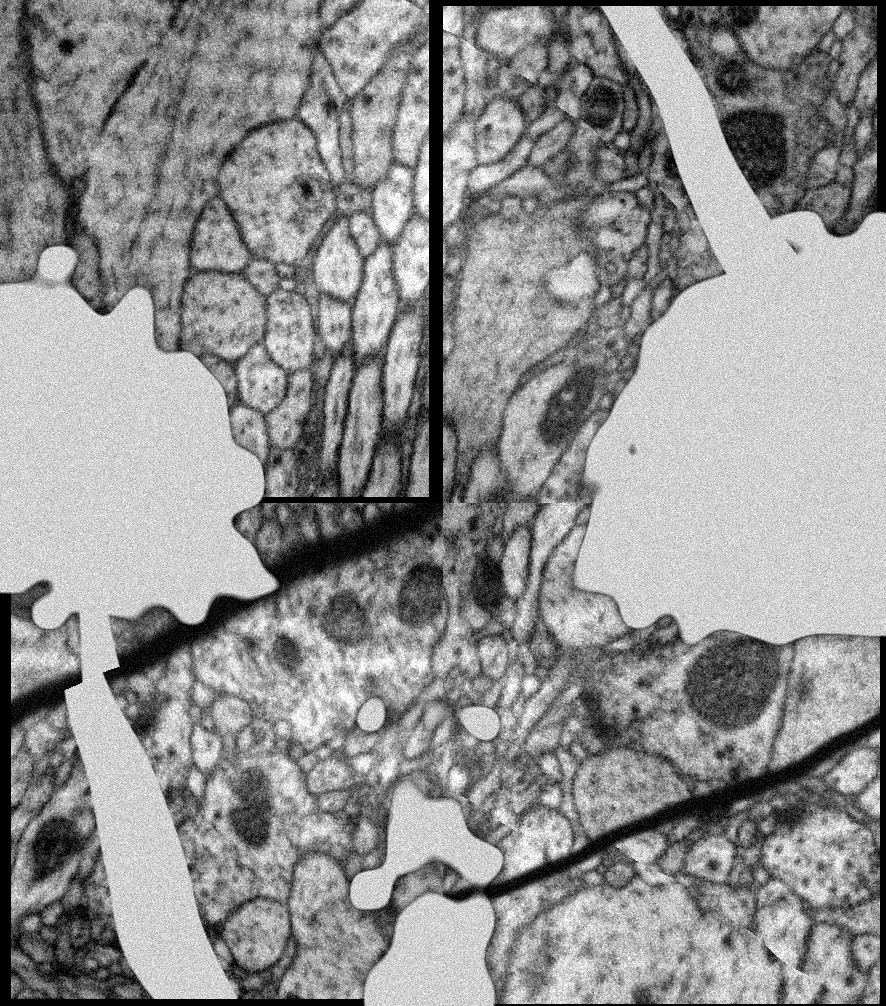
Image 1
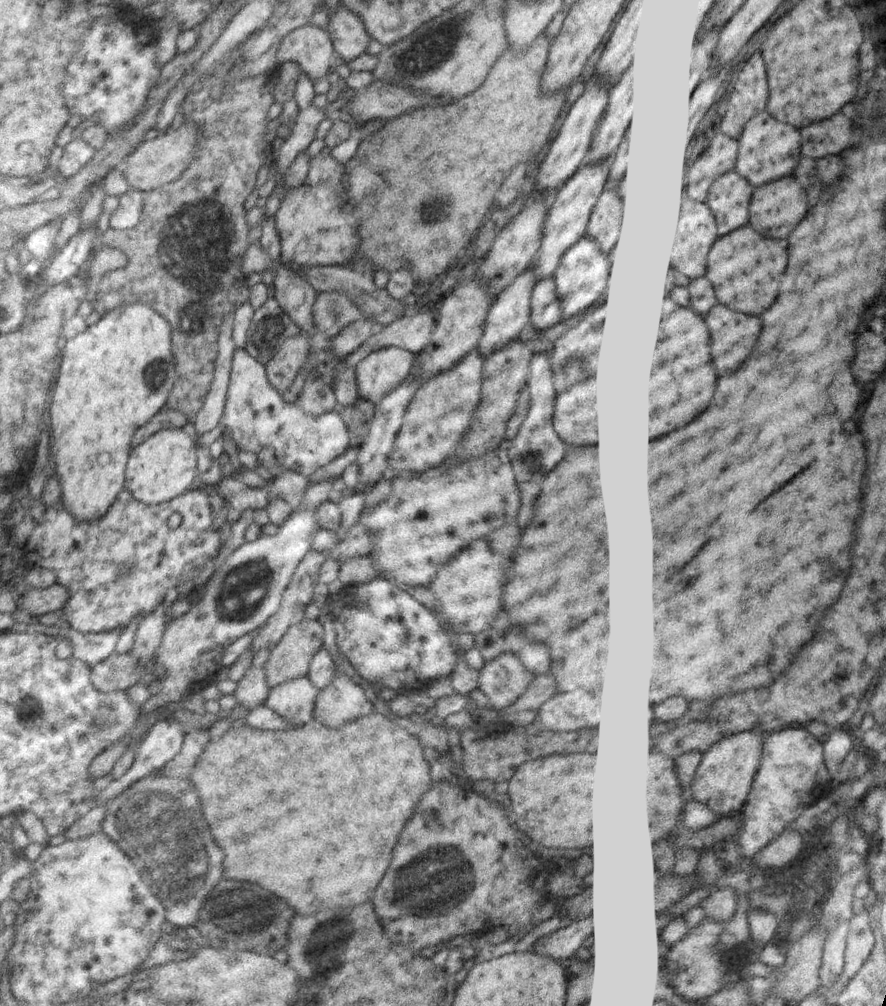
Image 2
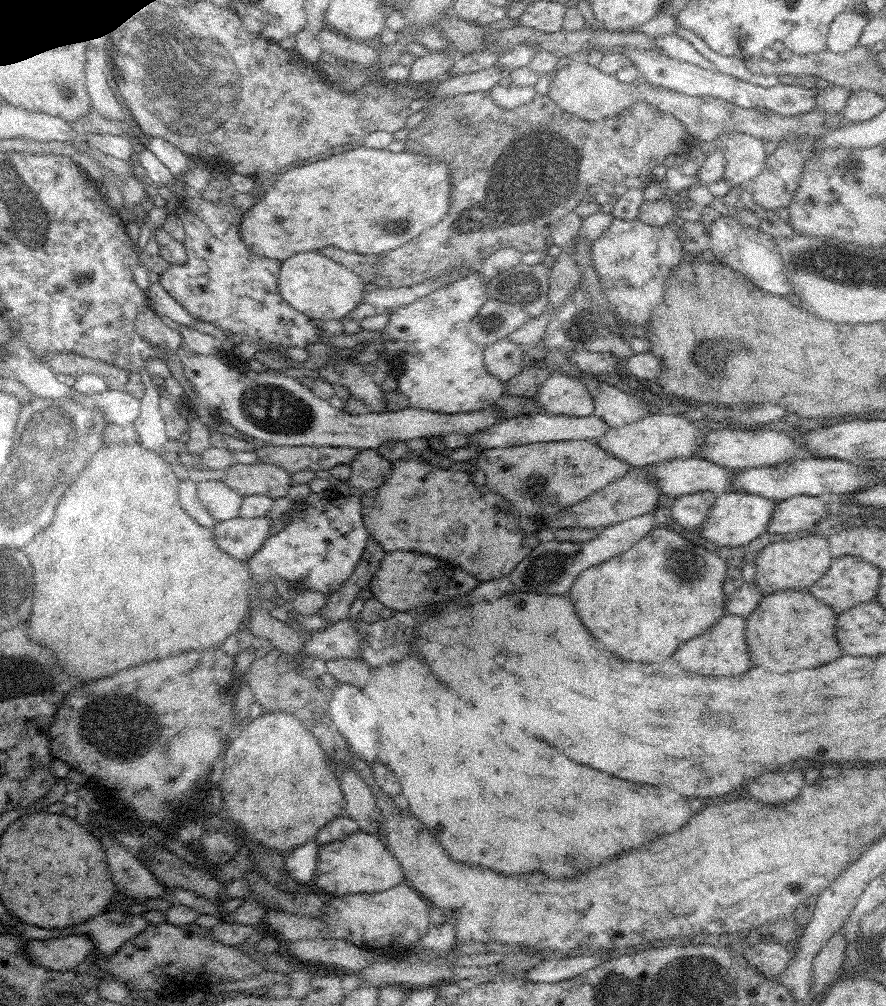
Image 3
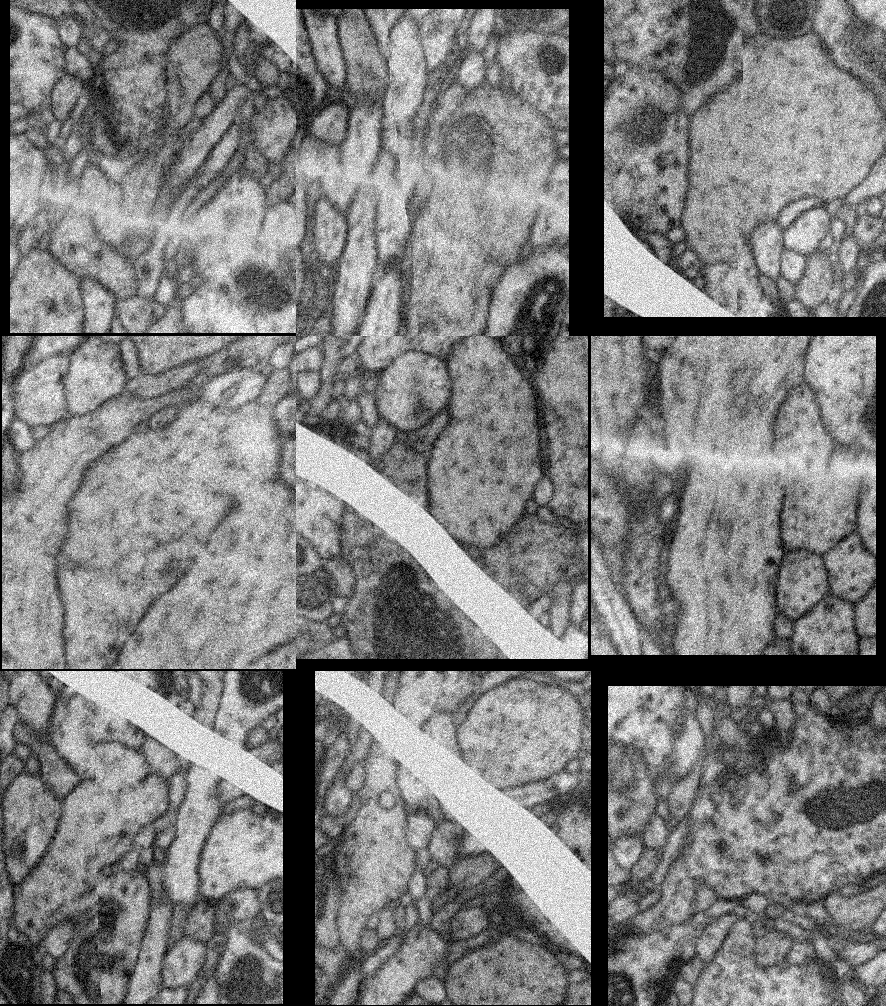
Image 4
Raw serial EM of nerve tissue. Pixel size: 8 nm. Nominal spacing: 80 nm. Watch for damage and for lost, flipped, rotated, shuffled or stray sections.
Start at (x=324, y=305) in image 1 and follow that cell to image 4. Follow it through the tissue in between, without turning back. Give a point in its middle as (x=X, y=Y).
(x=330, y=235)

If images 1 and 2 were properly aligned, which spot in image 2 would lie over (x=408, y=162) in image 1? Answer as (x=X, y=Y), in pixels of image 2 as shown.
(x=471, y=367)

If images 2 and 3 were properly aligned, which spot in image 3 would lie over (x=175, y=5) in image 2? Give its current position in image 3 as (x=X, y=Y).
(x=708, y=14)

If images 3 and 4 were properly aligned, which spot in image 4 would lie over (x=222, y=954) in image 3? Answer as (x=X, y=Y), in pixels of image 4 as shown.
(x=369, y=899)

